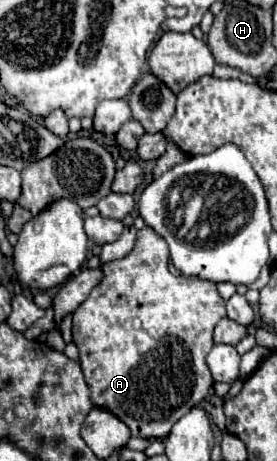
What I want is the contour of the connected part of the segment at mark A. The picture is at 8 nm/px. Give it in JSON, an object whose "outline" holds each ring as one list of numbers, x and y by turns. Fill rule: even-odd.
{"outline":[[147,225,137,231,131,253,123,259,103,263,101,271,103,279,73,313,73,343,79,349,79,363,91,389,91,403,119,417,131,429,131,437,165,439,171,427,191,407,199,405,213,387,205,357,213,347,213,327,225,317,225,301,211,281,171,275,169,247]]}

